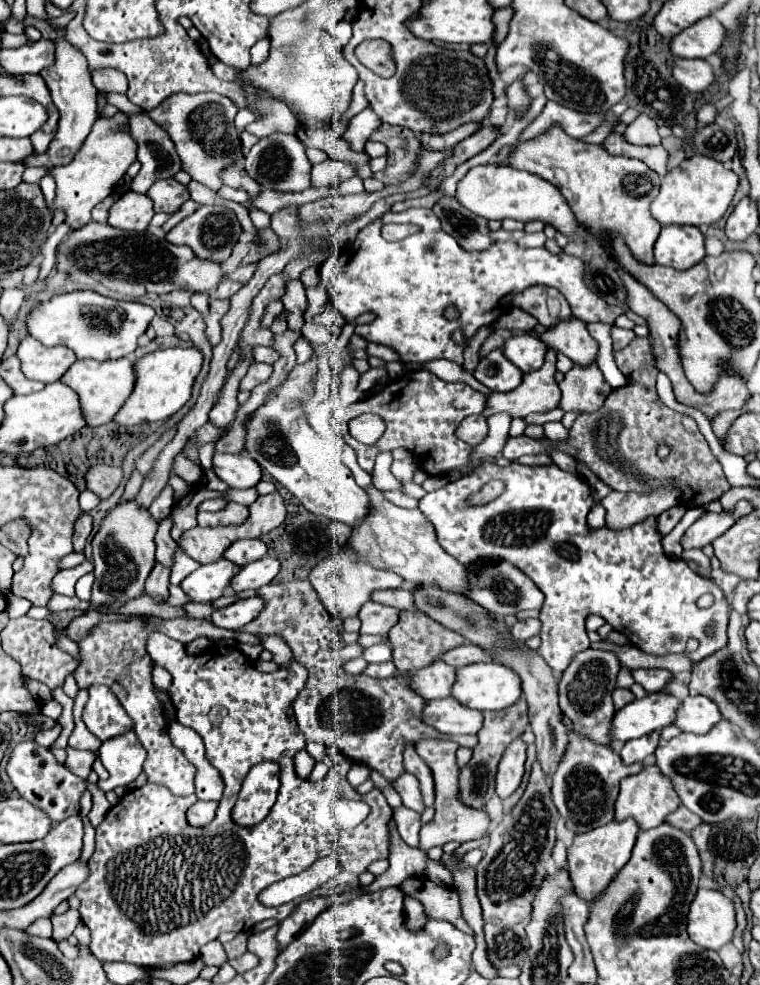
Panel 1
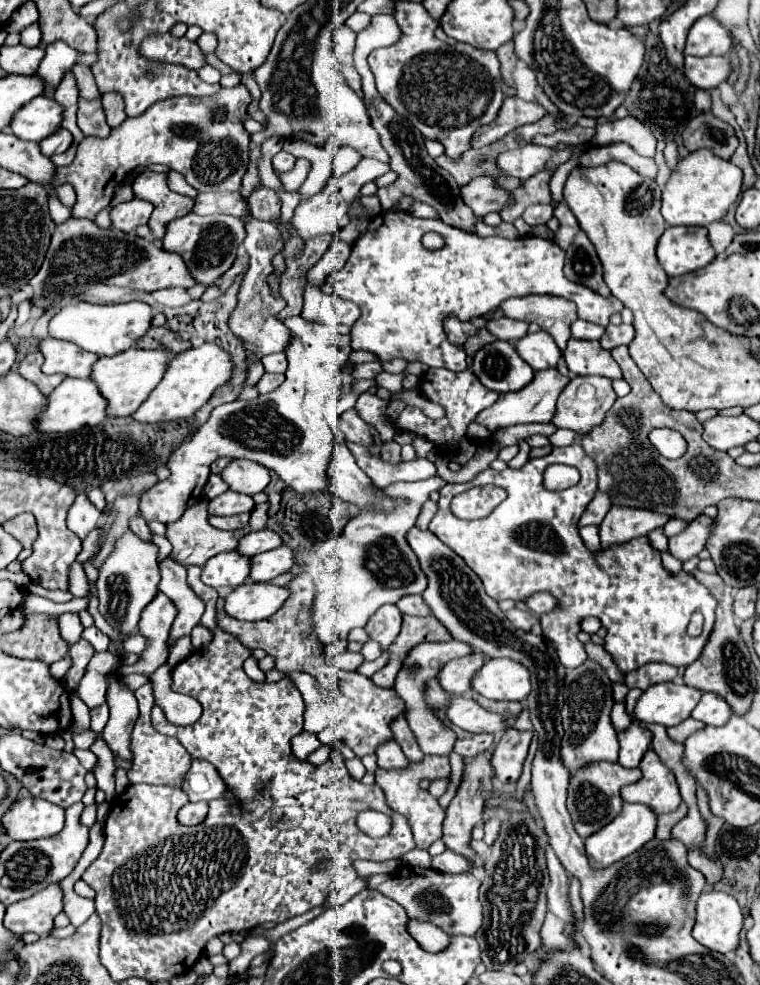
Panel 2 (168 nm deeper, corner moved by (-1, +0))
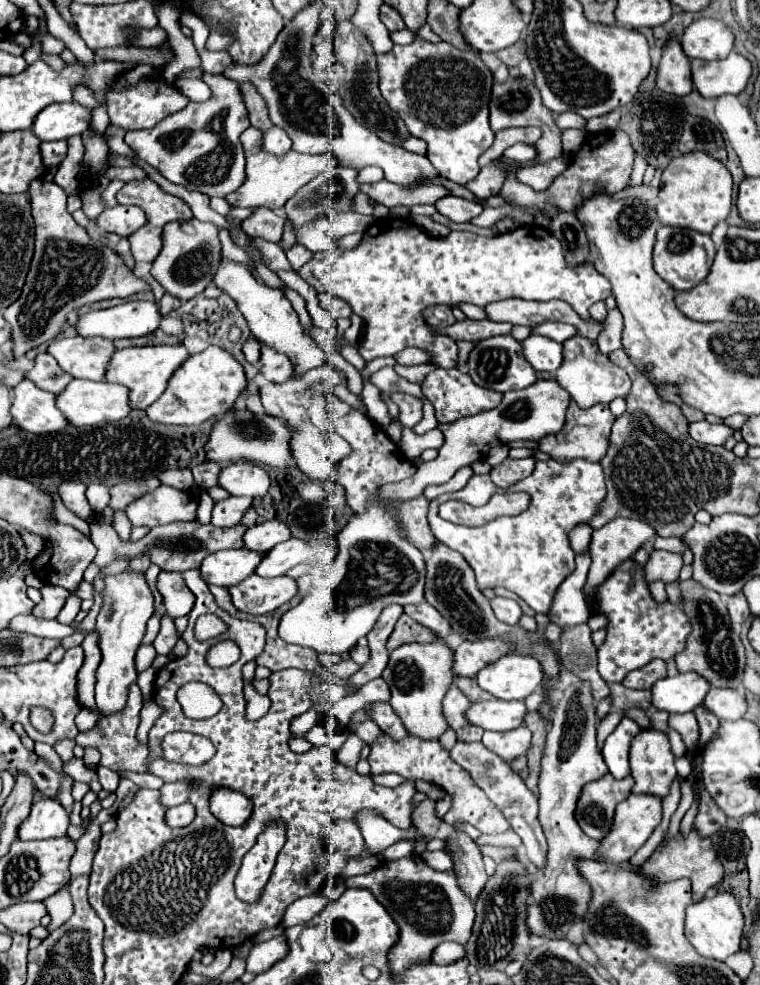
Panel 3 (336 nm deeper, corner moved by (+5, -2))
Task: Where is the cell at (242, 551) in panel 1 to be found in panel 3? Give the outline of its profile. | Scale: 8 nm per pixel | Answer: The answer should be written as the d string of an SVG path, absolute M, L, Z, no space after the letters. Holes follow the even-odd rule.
M277 519L265 521L255 525L253 529L247 529L245 533L245 547L259 551L259 553L269 553L277 543L287 541L291 537L291 529Z

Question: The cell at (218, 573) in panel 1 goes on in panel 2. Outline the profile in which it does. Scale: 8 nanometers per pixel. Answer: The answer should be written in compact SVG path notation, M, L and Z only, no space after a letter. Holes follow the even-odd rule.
M231 551L223 555L215 555L203 565L201 581L209 587L239 587L249 575L249 559Z

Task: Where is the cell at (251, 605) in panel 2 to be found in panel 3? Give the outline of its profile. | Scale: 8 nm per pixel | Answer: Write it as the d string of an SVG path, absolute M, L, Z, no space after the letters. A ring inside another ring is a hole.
M251 575L239 585L231 587L229 593L239 611L261 615L271 613L273 609L287 603L297 593L297 581L287 575L279 577Z

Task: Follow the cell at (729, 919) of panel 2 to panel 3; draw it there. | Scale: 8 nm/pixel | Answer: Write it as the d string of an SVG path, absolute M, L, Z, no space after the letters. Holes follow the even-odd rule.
M717 893L713 899L703 899L687 907L687 921L685 921L685 935L691 945L697 949L699 955L707 959L725 961L729 955L741 949L741 935L743 935L743 913L739 901L731 893Z

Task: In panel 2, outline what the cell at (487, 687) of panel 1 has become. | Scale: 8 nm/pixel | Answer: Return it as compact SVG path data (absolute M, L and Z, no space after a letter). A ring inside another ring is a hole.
M487 659L475 673L471 689L495 701L523 701L531 691L527 667L513 659Z

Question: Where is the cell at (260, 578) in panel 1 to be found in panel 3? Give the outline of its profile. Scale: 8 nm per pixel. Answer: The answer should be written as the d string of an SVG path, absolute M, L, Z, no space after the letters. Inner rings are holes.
M287 539L283 543L279 543L277 547L273 547L261 561L261 565L257 567L257 575L261 577L279 577L285 575L289 569L293 569L295 565L307 561L311 545L303 539Z

